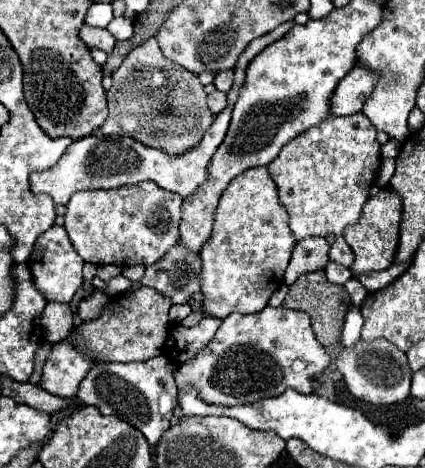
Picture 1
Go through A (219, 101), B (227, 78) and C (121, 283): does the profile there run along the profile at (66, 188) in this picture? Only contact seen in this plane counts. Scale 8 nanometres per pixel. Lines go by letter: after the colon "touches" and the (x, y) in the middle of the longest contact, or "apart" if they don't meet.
A: touches (224, 107)
B: touches (233, 80)
C: apart

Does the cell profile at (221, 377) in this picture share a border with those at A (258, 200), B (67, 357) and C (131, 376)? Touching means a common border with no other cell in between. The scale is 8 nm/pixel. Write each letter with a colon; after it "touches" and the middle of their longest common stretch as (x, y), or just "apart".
A: touches (244, 314)
B: apart
C: touches (174, 379)

